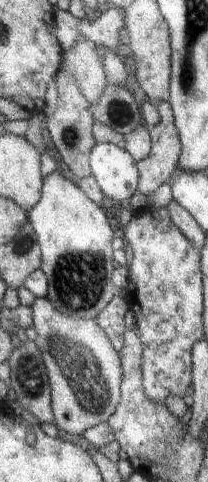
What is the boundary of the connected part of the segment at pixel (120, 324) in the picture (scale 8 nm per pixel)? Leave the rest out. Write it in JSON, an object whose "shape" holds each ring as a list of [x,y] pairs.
{"shape":[[[122,293],[114,297],[114,301],[100,312],[97,317],[99,326],[110,338],[116,351],[121,352],[125,346],[126,319],[124,315],[128,313],[130,307],[125,298],[122,299]]]}

